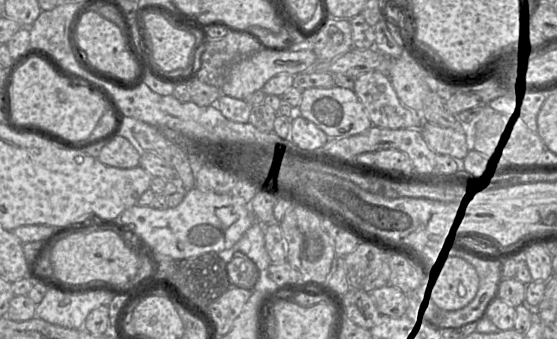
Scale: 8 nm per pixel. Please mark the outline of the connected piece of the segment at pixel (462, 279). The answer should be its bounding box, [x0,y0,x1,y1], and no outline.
[434,259,479,311]

